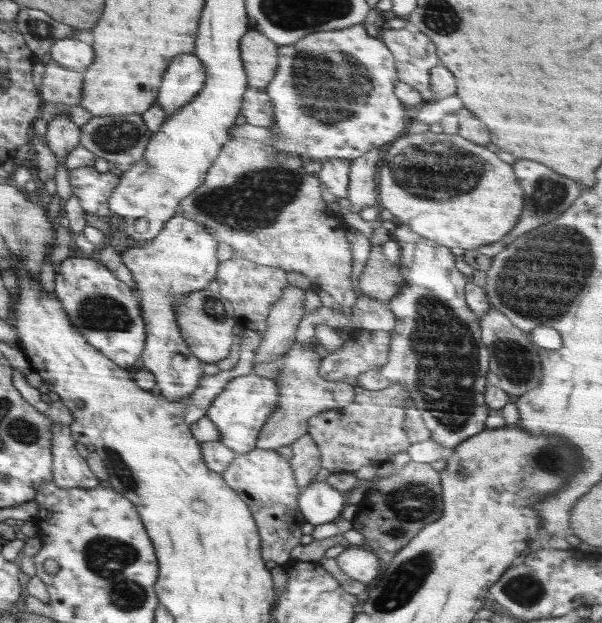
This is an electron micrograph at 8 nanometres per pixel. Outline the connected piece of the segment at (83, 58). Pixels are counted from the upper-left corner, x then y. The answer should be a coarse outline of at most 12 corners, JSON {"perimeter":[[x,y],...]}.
{"perimeter":[[72,37],[56,40],[52,60],[81,74],[94,48]]}

